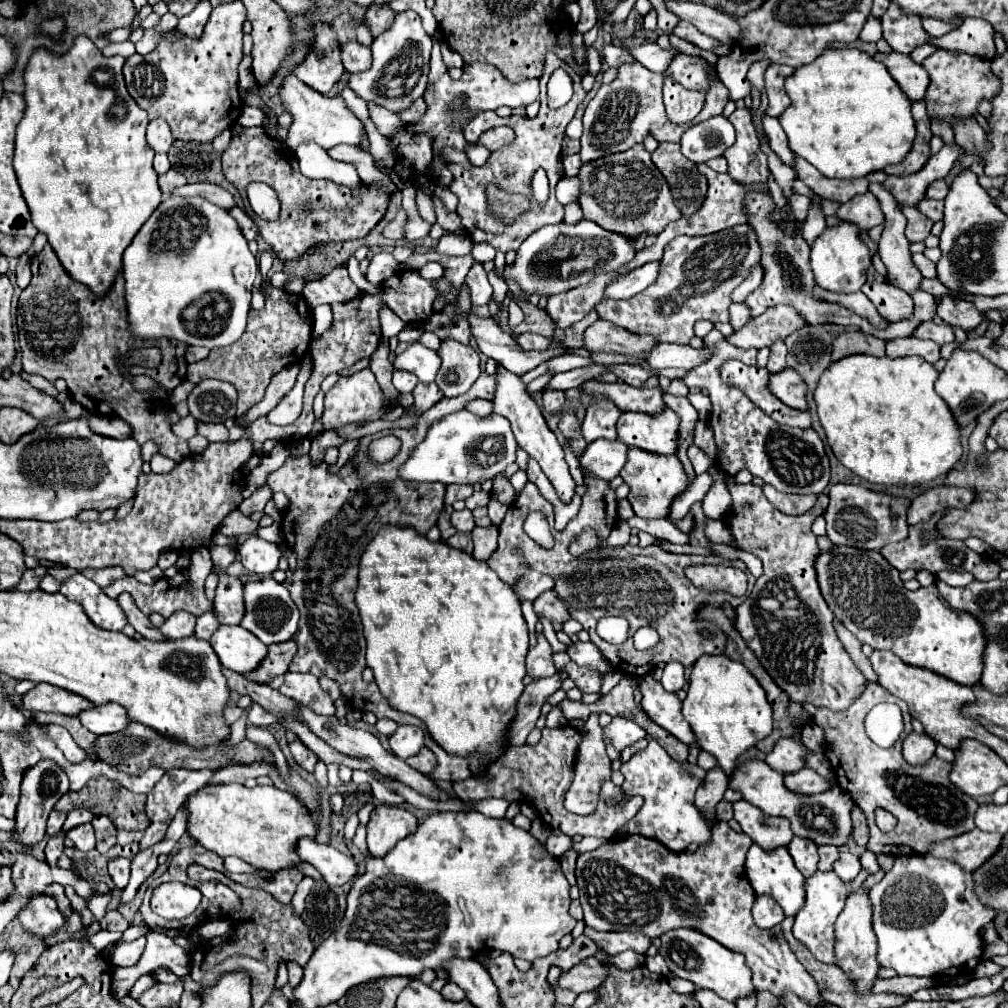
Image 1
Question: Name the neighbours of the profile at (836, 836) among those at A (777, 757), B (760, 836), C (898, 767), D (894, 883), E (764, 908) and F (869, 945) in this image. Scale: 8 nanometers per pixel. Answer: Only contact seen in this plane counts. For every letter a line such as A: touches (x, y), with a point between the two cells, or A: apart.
A: touches (773, 768)
B: touches (771, 815)
C: touches (850, 796)
D: apart
E: apart
F: apart

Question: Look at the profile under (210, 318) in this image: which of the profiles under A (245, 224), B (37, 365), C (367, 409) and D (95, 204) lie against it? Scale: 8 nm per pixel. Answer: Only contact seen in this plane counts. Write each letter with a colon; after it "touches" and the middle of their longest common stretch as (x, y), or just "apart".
A: touches (238, 225)
B: touches (128, 321)
C: apart
D: touches (137, 232)

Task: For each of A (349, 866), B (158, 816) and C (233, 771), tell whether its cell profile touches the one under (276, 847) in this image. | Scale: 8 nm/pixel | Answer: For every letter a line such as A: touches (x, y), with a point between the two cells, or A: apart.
A: touches (297, 845)
B: touches (194, 792)
C: touches (226, 783)

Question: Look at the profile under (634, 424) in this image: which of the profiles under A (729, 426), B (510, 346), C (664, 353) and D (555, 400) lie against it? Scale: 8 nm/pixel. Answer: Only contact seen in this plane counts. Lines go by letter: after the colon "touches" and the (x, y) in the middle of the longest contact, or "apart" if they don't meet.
A: apart
B: apart
C: apart
D: apart

